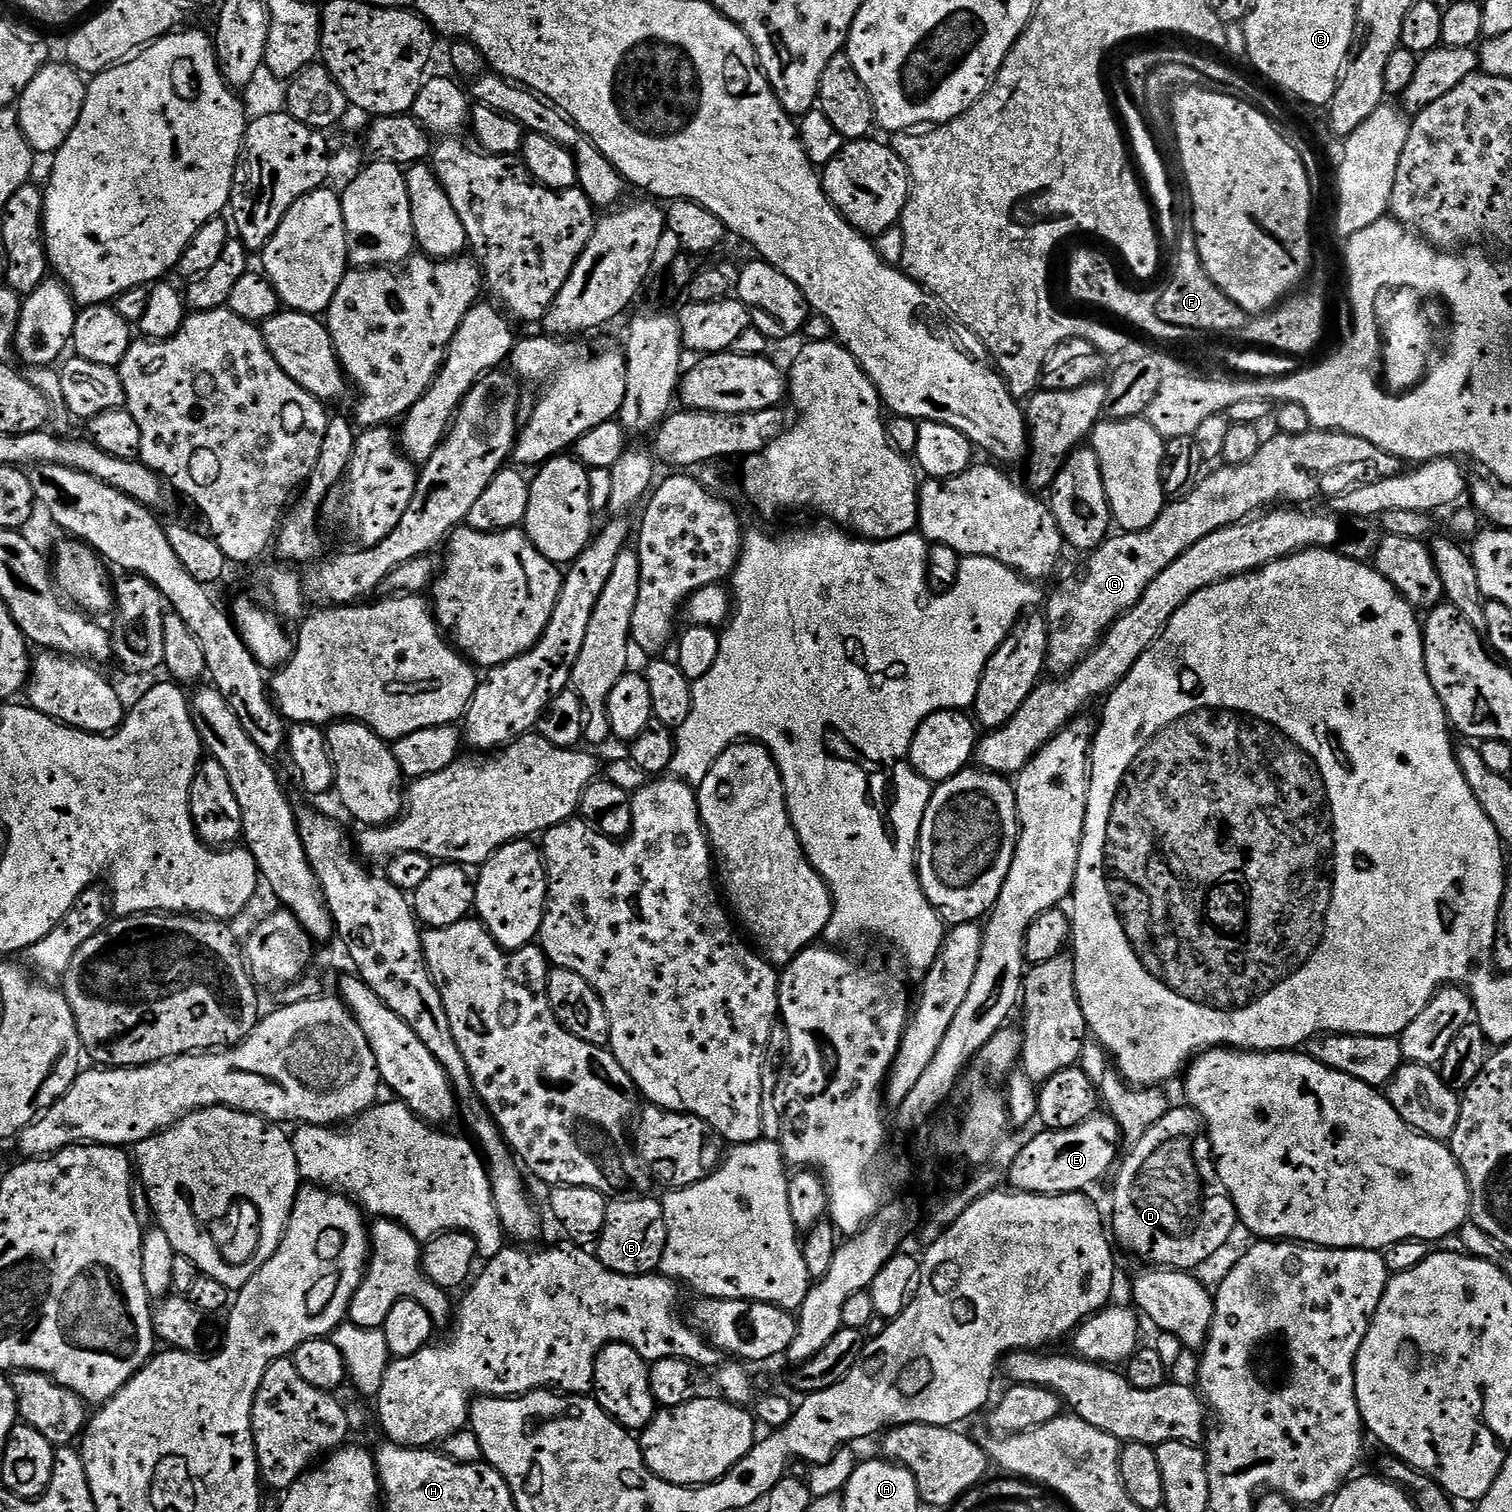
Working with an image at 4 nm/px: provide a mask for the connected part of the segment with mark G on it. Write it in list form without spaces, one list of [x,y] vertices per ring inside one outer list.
[[[1311,430],[1306,433],[1283,433],[1268,436],[1260,449],[1248,462],[1240,465],[1225,463],[1217,472],[1209,471],[1196,485],[1196,489],[1186,498],[1173,500],[1164,509],[1164,513],[1152,523],[1144,532],[1124,532],[1123,534],[1109,535],[1108,539],[1091,553],[1088,560],[1088,569],[1084,576],[1077,580],[1068,580],[1060,584],[1052,592],[1048,600],[1048,662],[1047,671],[1053,677],[1059,678],[1068,675],[1072,669],[1079,666],[1080,661],[1104,639],[1105,633],[1112,627],[1113,622],[1129,612],[1142,594],[1171,564],[1186,554],[1194,542],[1202,542],[1206,534],[1214,534],[1214,530],[1225,528],[1228,524],[1239,524],[1253,514],[1275,505],[1279,496],[1288,492],[1289,501],[1296,502],[1299,496],[1304,496],[1312,488],[1312,476],[1324,476],[1327,472],[1336,472],[1339,468],[1360,468],[1369,464],[1377,477],[1399,476],[1406,468],[1405,461],[1394,454],[1383,452],[1374,442],[1366,442],[1366,438],[1358,438],[1358,434],[1345,432],[1329,432],[1327,430]]]

